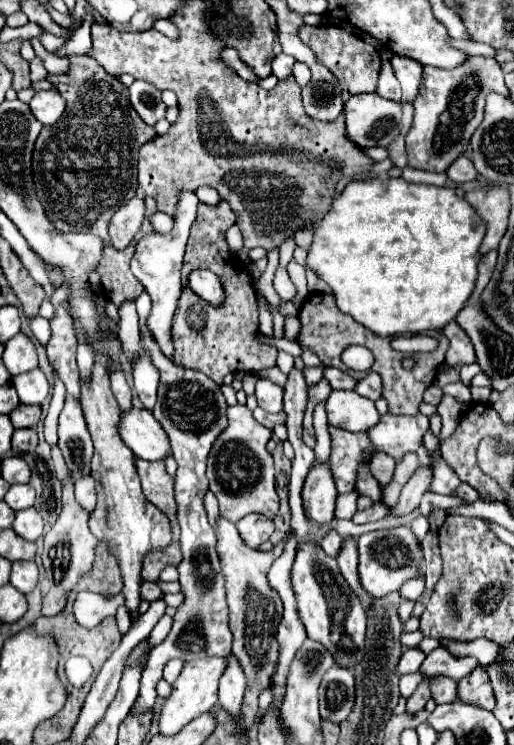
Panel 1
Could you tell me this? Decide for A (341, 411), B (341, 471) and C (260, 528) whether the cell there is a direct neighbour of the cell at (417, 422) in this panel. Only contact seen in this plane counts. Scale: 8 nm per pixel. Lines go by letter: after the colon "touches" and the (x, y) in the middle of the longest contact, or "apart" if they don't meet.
A: touches (374, 424)
B: touches (371, 442)
C: apart

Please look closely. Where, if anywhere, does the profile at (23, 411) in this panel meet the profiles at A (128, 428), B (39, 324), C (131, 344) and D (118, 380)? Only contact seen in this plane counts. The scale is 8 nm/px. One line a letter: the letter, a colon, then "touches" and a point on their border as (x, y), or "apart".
A: apart
B: apart
C: apart
D: apart

